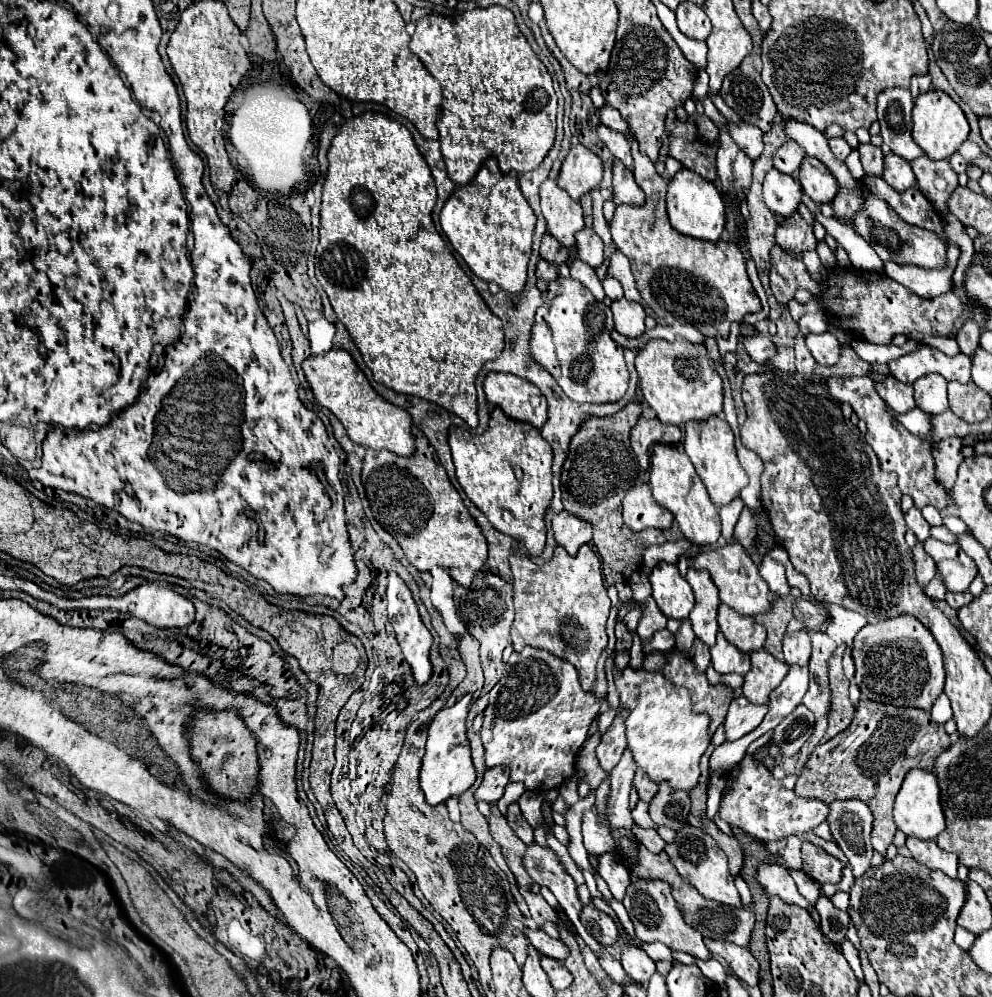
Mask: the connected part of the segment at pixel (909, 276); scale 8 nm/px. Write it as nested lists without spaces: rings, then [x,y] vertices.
[[[949,244],[949,266],[945,270],[921,270],[917,266],[897,266],[893,262],[887,262],[885,274],[895,282],[907,286],[911,292],[923,298],[933,298],[951,290],[951,274],[955,270],[959,254],[959,248]]]

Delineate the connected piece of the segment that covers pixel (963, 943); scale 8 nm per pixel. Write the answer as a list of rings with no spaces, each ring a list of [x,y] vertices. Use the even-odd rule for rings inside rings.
[[[957,926],[955,928],[955,942],[963,948],[963,950],[969,950],[971,948],[971,944],[975,942],[975,934],[971,934],[969,930],[965,930],[965,928],[961,928],[961,926]]]

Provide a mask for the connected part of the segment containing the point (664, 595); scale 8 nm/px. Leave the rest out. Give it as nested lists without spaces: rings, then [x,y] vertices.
[[[659,562],[649,574],[653,600],[667,618],[685,620],[695,606],[695,594],[675,564]]]

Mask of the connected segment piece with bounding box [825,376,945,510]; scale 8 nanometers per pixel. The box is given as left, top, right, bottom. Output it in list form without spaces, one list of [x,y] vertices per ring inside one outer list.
[[[865,376],[865,378],[825,378],[827,390],[829,394],[837,400],[837,402],[849,402],[853,406],[853,412],[867,422],[867,444],[873,448],[873,452],[877,454],[881,468],[885,472],[895,472],[899,476],[899,488],[903,494],[909,494],[915,502],[917,508],[923,508],[927,504],[935,506],[937,510],[945,508],[945,488],[941,488],[941,484],[935,478],[935,462],[933,462],[933,444],[927,440],[921,440],[917,436],[913,436],[901,422],[897,422],[891,414],[889,414],[889,406],[885,404],[885,400],[877,394],[875,382]]]

